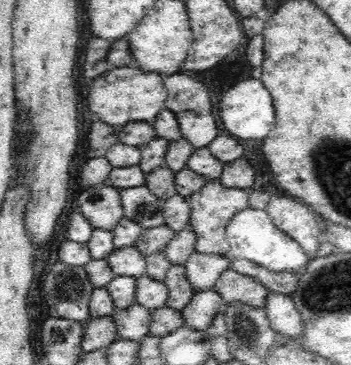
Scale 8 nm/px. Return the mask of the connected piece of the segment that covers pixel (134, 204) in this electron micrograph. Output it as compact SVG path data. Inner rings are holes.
M129 187L120 190L124 218L141 225L143 230L165 224L165 200L156 197L148 187Z

